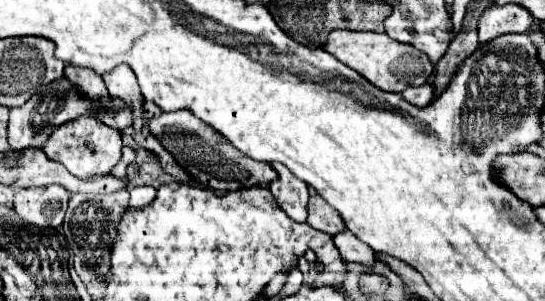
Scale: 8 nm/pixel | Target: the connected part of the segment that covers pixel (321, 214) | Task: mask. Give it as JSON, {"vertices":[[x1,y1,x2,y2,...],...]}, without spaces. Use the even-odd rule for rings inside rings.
{"vertices":[[311,188,311,198,309,198,309,224,317,230,325,230,327,234,335,236,335,226,337,226,337,210,329,204,325,204,323,198,317,198,317,190]]}

